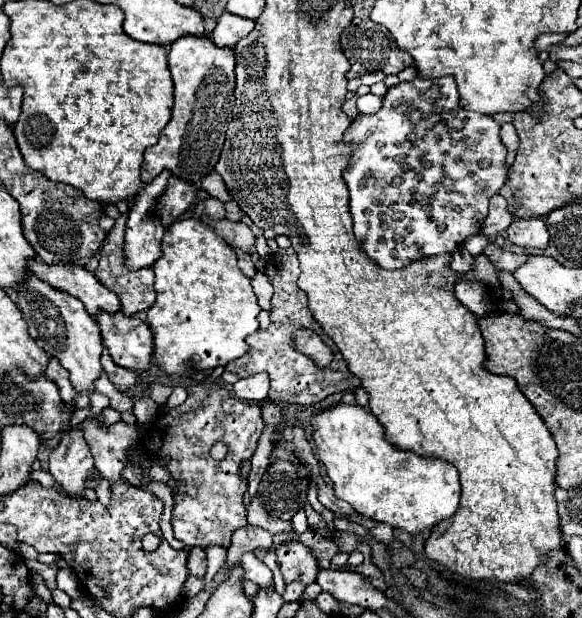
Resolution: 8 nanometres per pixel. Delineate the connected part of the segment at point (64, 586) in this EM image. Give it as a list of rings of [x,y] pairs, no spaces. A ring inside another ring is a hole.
[[[61,568],[57,572],[57,586],[69,594],[71,600],[77,600],[81,596],[81,586],[79,586],[79,580],[75,576],[75,572],[71,568]]]

